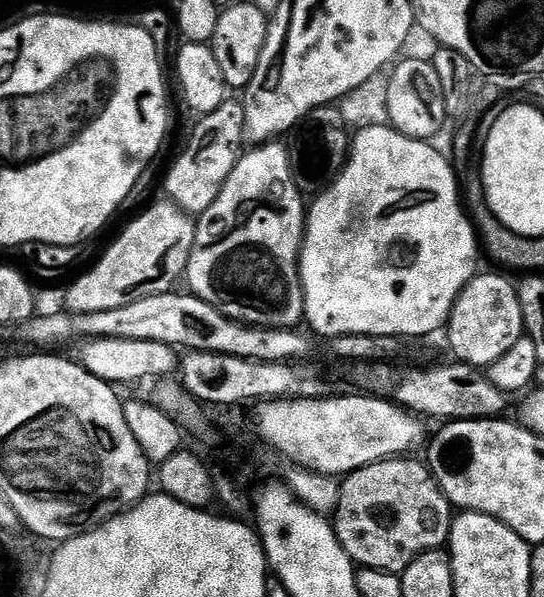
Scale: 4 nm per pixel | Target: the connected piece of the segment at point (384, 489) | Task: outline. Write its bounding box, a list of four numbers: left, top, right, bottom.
[333,458,453,574]

